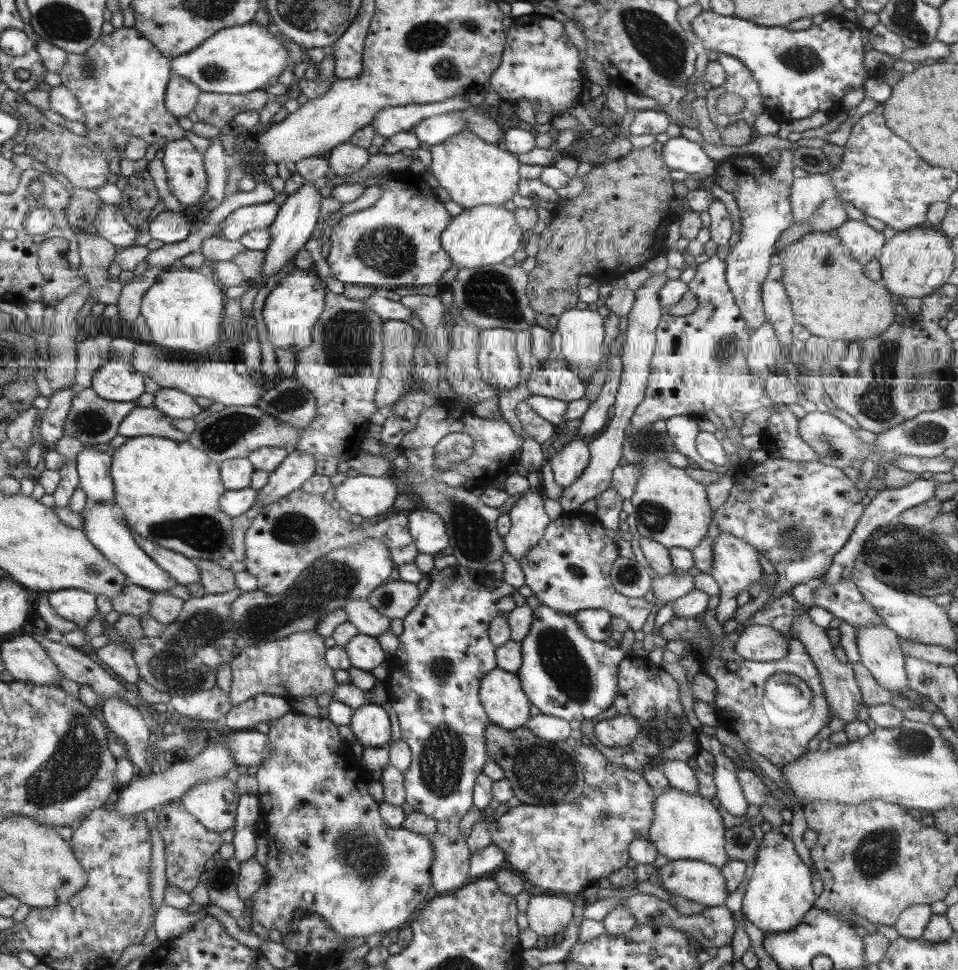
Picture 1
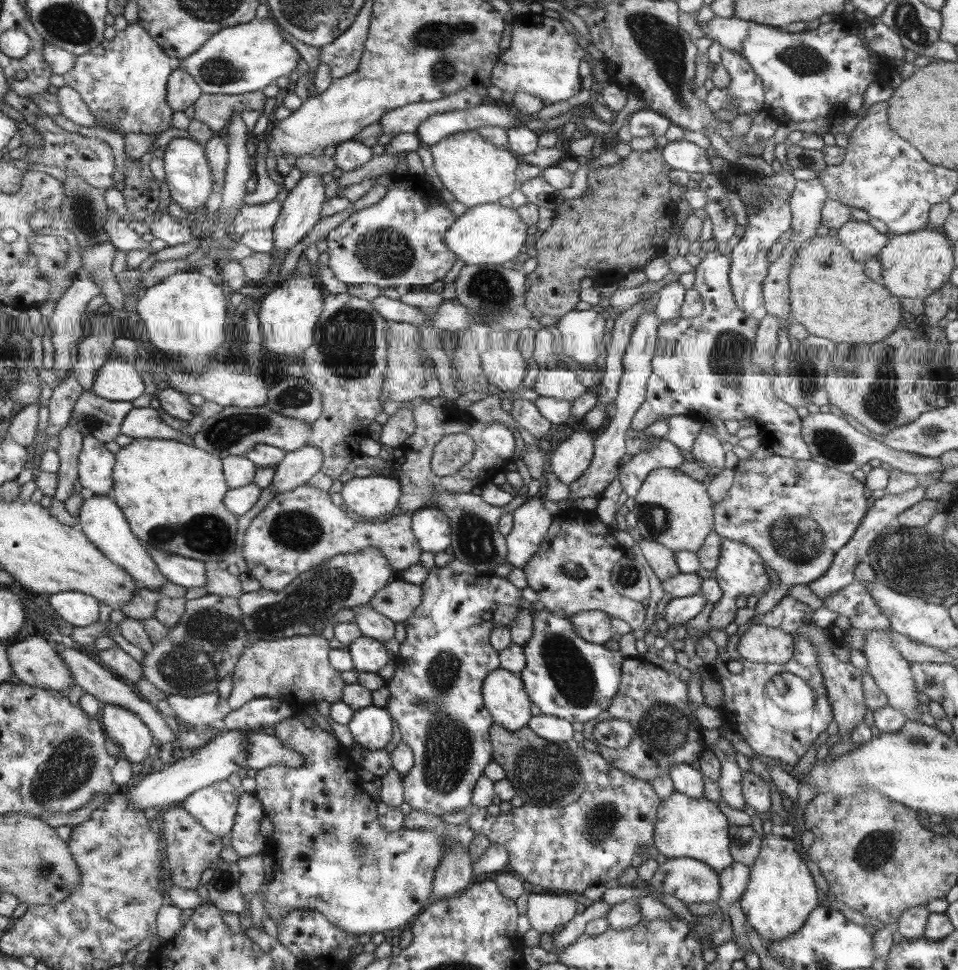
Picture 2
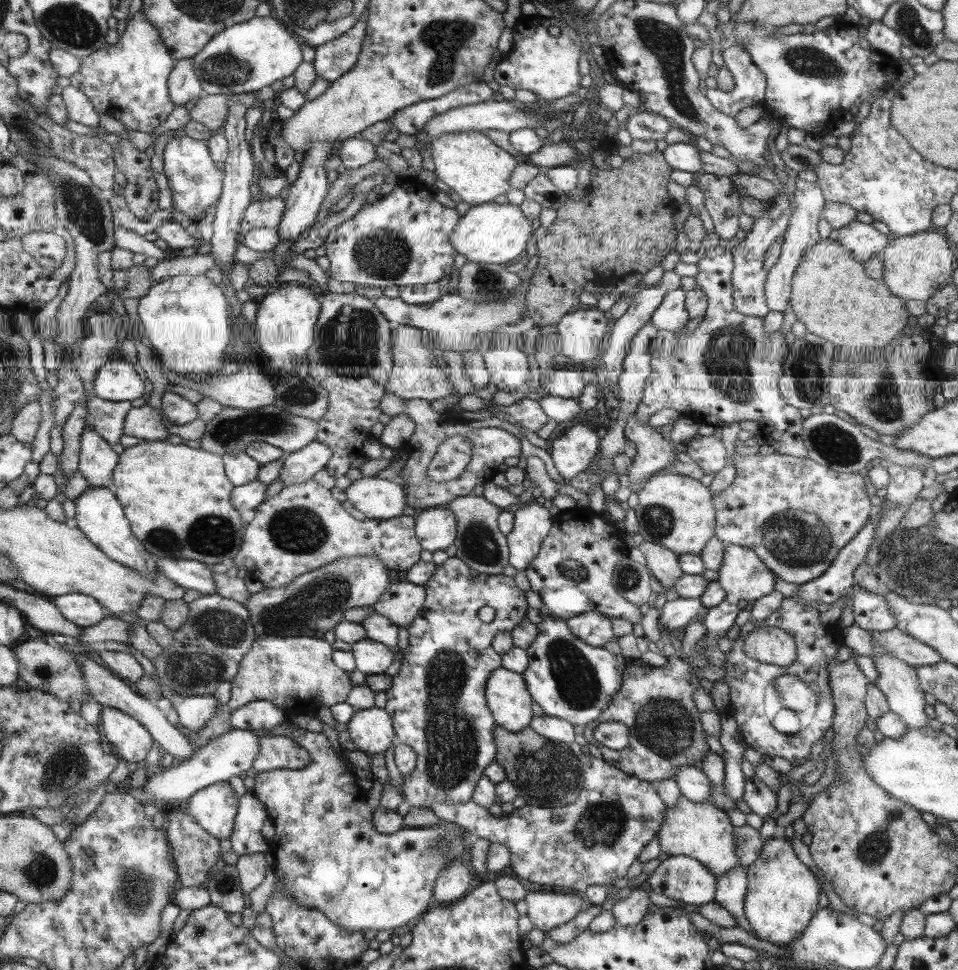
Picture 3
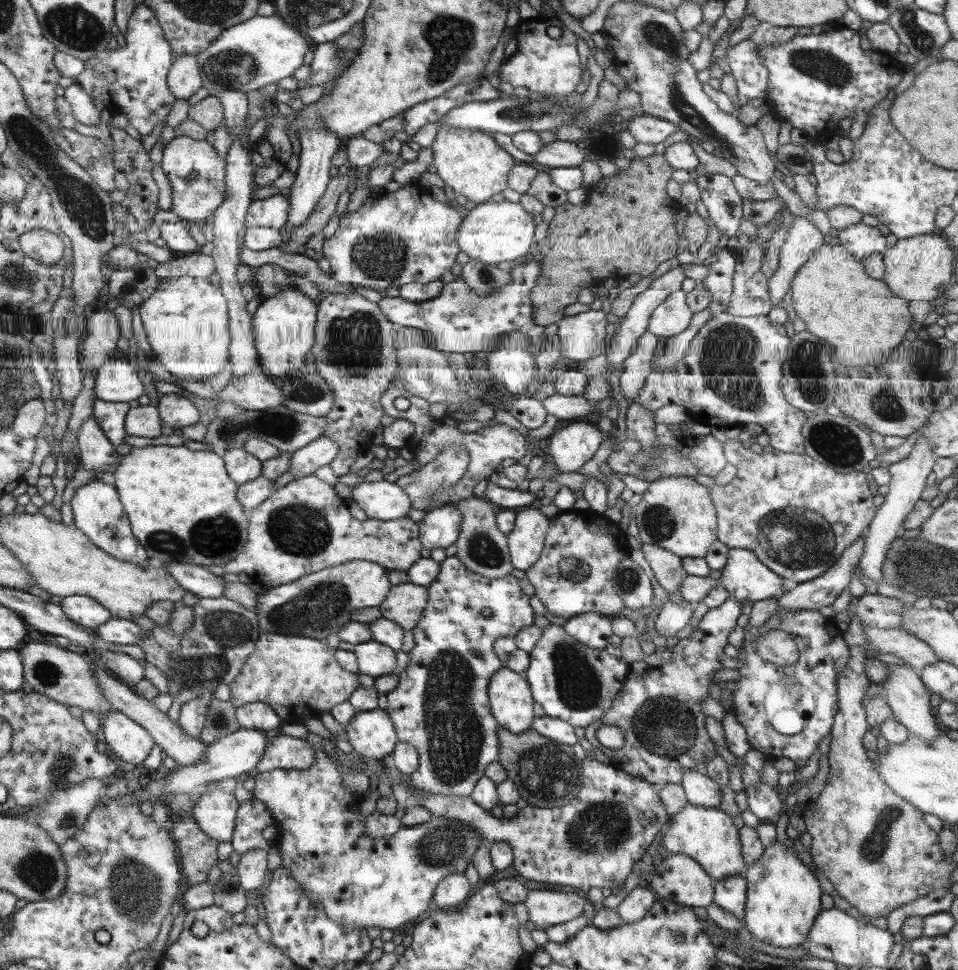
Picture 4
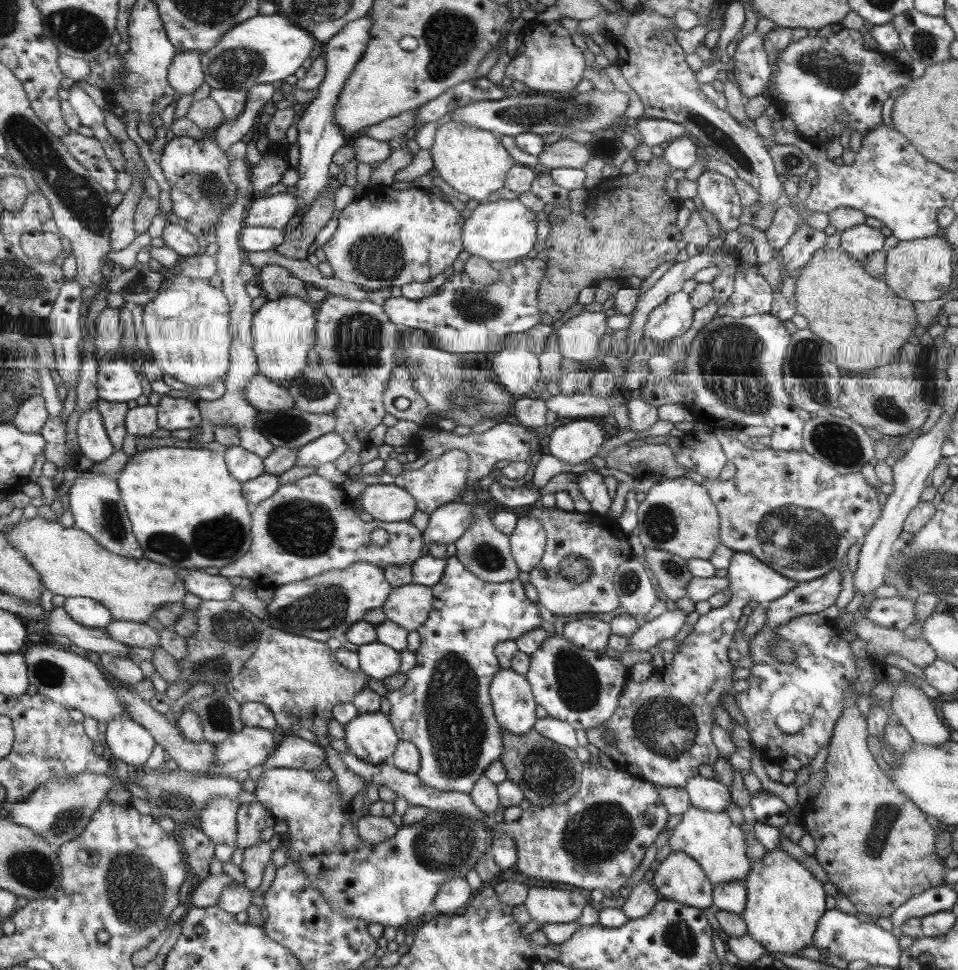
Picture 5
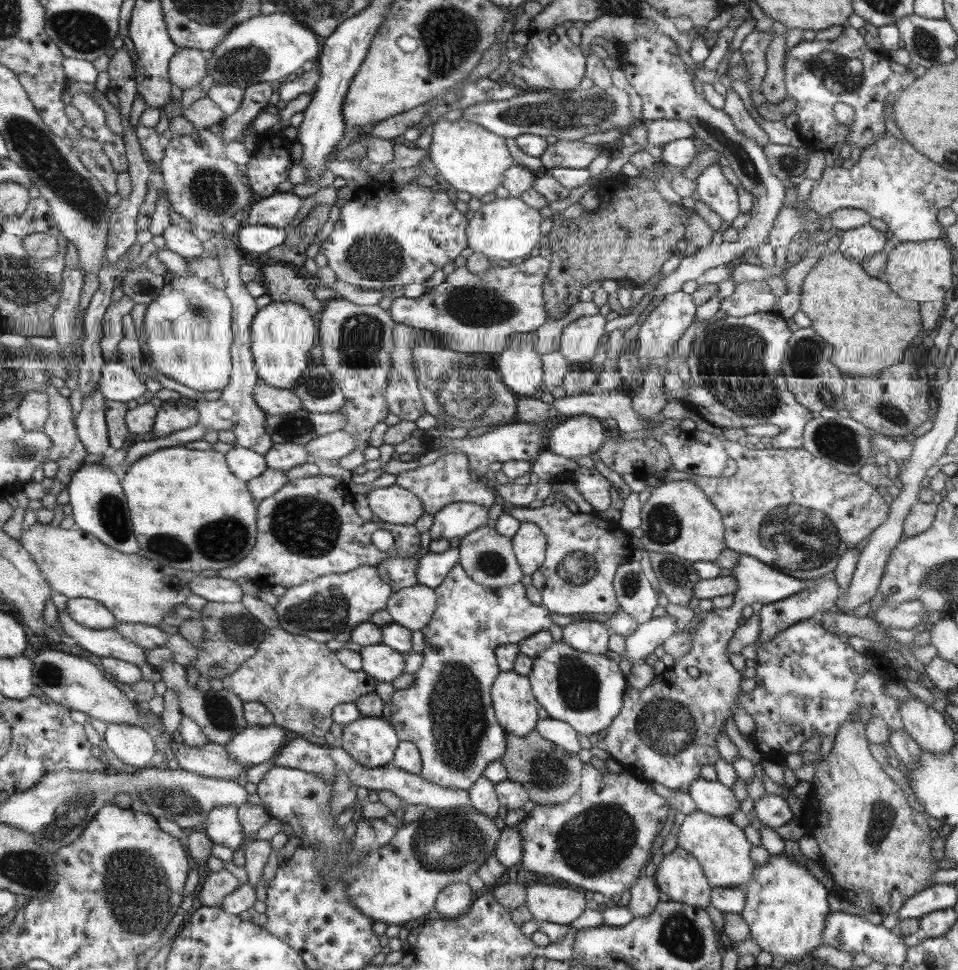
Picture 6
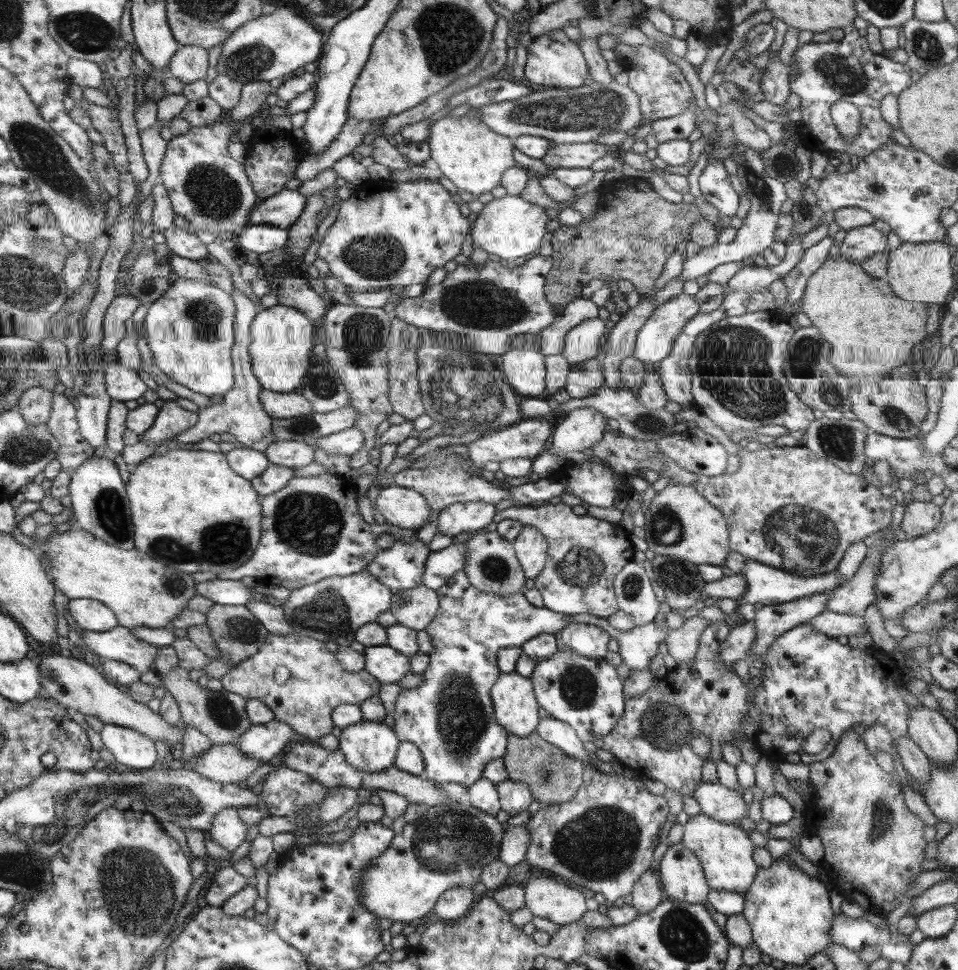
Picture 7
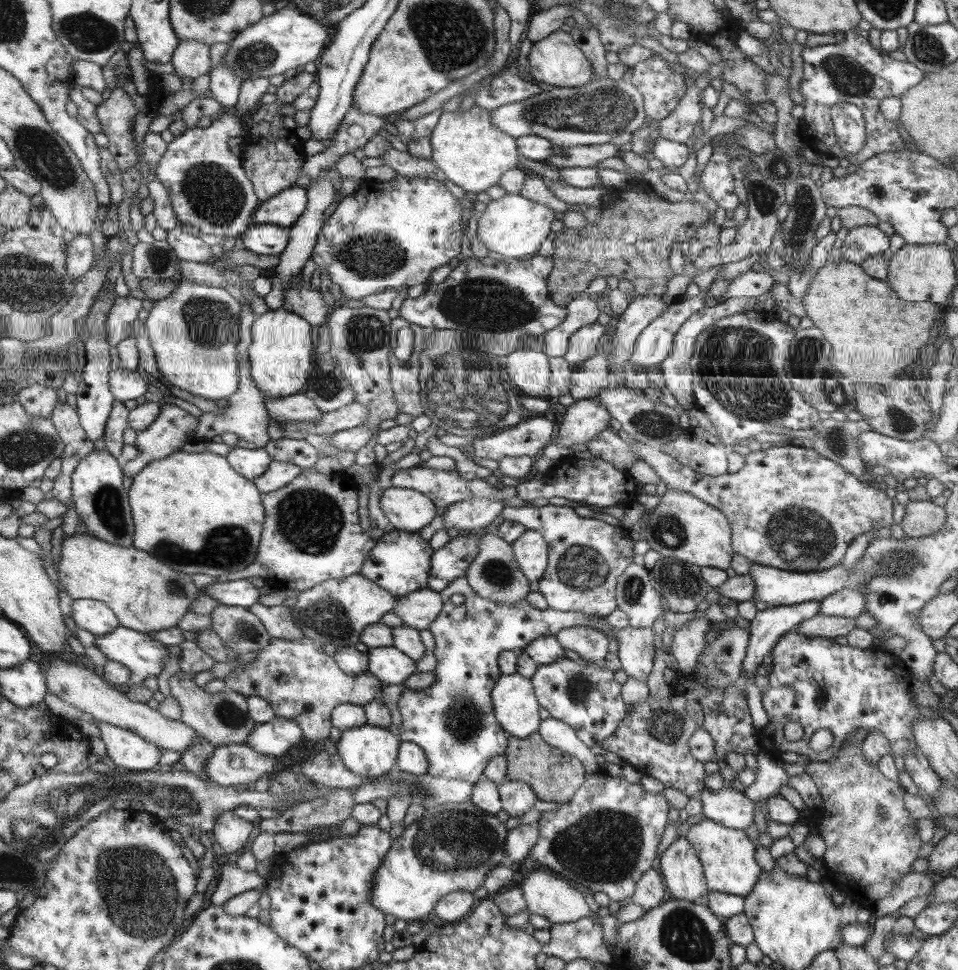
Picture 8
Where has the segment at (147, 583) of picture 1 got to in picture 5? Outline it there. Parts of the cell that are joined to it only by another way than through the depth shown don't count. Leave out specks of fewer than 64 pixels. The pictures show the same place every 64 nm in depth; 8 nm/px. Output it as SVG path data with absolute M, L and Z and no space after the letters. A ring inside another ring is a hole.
M88 470L78 473L77 479L70 488L69 496L69 508L75 520L74 526L96 538L101 546L115 554L135 560L143 558L144 551L133 536L118 481L110 476L88 473Z

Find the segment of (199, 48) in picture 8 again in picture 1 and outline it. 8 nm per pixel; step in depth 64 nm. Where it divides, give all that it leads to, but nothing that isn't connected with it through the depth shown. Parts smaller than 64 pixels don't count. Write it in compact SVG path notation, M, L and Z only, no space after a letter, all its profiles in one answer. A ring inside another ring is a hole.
M171 74L167 92L164 94L164 106L175 118L187 116L194 109L199 93L200 88L197 88L197 85L186 78Z

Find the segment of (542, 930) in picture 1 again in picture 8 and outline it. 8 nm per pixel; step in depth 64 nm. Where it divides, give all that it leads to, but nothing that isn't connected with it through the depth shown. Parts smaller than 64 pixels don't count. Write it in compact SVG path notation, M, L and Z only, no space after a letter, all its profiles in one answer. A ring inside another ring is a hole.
M531 872L519 887L530 914L546 918L550 923L565 924L590 916L583 894L545 872Z

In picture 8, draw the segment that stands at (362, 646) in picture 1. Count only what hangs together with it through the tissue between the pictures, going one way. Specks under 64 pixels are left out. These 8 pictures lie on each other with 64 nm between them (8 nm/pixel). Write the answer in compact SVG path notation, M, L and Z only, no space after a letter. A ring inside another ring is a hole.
M393 646L368 648L367 671L385 685L402 685L415 671L415 662Z

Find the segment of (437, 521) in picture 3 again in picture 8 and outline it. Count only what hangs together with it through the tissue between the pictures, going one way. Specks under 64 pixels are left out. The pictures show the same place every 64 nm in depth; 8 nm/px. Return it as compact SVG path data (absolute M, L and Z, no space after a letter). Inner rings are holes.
M473 497L450 504L442 514L443 529L483 530L497 522L497 516L504 507L502 501Z

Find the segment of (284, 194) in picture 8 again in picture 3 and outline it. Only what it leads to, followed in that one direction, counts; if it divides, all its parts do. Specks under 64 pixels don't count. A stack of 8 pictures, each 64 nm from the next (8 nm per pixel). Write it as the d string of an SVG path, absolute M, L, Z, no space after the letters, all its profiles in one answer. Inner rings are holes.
M279 197L253 202L245 208L239 223L238 234L244 235L254 228L274 229L284 217L285 202Z

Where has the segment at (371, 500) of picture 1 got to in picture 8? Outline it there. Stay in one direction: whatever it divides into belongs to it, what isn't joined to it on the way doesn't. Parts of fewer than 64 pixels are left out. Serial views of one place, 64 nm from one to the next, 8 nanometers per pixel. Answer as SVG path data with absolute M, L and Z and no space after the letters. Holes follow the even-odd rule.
M401 487L382 490L379 506L390 527L406 533L418 532L435 516L435 506L427 495Z

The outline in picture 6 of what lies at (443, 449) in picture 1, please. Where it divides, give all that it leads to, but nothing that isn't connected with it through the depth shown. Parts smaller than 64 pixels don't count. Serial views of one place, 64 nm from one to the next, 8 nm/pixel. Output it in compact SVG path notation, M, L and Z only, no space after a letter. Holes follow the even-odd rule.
M461 451L443 454L430 464L402 471L395 475L394 484L412 491L420 499L421 506L427 514L435 514L440 508L451 503L475 503L490 507L496 495L484 479L472 477L468 468L468 458Z

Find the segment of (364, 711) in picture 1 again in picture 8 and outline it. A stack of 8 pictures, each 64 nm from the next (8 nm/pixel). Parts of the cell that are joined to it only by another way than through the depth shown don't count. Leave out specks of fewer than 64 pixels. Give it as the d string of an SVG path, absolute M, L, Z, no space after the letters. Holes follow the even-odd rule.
M367 723L341 731L335 747L347 770L366 777L388 773L397 756L397 738Z

